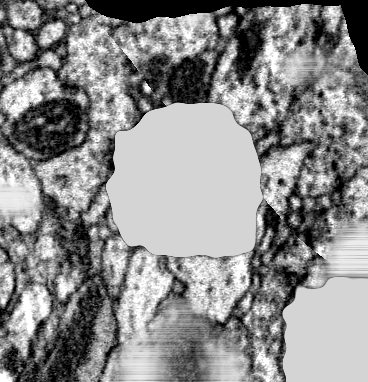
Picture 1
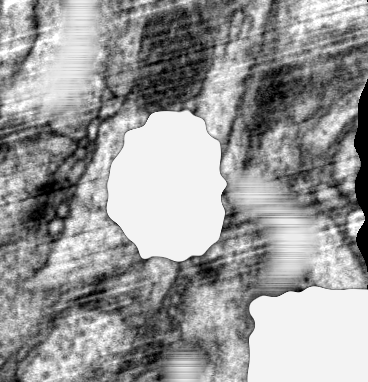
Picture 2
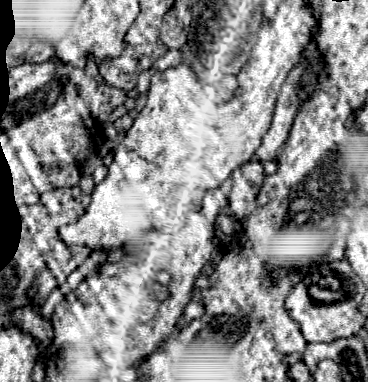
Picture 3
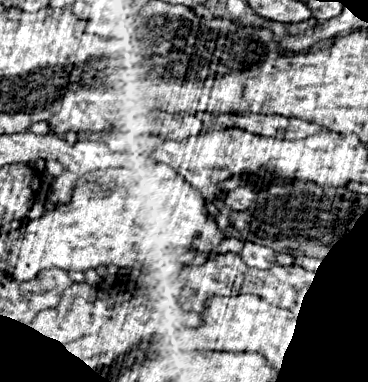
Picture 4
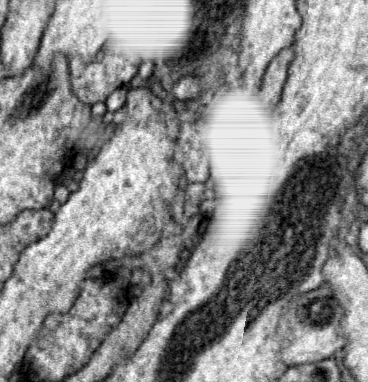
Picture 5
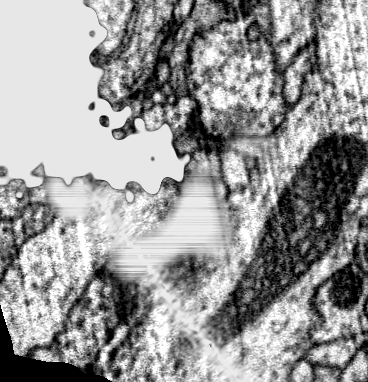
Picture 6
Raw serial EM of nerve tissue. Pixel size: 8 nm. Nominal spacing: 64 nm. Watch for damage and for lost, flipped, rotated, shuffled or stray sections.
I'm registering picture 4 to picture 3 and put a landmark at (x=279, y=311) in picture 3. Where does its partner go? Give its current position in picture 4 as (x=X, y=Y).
(x=81, y=50)

